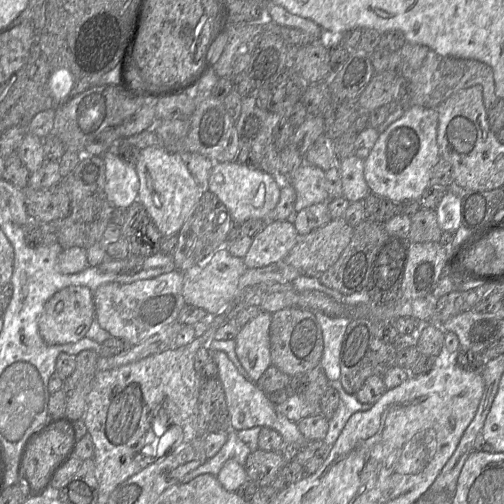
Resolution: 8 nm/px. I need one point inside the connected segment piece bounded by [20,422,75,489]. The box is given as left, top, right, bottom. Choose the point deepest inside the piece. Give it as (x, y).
(43, 452)

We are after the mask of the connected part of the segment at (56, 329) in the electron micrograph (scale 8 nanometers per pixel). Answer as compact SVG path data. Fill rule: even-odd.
M84 286L66 287L45 304L39 318L39 332L49 345L79 341L95 321L93 291Z

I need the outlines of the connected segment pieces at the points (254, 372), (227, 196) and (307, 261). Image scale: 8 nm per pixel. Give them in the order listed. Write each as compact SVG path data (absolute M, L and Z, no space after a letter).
M260 313L243 325L236 335L236 354L245 377L257 383L272 365L270 353L271 313Z
M213 161L207 190L225 206L235 223L242 224L249 219L265 218L277 206L282 180L285 179L272 176L247 163Z
M343 218L331 219L307 234L298 235L296 244L283 260L297 269L300 274L318 277L338 260L351 241L353 230L354 227Z

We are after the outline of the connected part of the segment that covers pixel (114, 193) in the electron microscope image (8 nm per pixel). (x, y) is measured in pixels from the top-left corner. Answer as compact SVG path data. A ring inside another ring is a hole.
M108 150L102 155L105 164L105 193L114 208L127 208L137 201L139 181L133 165L123 162Z

